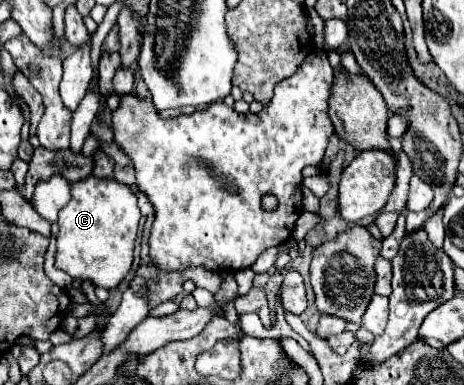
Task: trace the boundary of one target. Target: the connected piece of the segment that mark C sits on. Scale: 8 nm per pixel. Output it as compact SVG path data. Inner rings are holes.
M83 178L71 186L71 202L59 210L55 266L73 278L91 280L107 290L115 288L129 272L139 224L137 196L115 178Z

